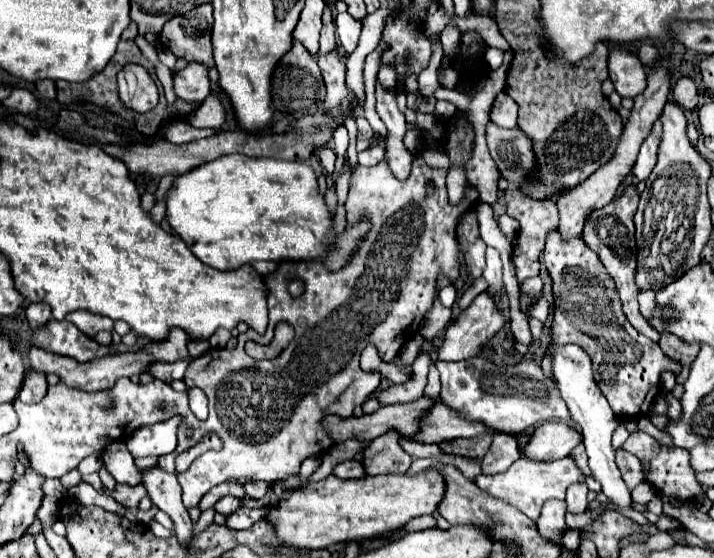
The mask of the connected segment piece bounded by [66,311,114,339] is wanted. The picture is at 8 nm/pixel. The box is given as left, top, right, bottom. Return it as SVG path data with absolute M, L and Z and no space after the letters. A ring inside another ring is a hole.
M76 311L76 313L68 313L66 321L74 323L82 333L86 333L88 337L96 337L100 331L112 331L114 321L108 317L100 317L96 313L88 313L88 311Z

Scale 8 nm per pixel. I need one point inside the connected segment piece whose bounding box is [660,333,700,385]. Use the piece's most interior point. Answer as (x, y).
(673, 346)

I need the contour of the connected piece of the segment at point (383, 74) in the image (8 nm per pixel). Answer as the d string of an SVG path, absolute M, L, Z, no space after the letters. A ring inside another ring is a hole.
M381 67L377 74L377 79L385 89L396 87L397 73L393 67Z

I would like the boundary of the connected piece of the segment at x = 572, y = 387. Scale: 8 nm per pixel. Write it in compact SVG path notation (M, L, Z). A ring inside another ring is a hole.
M564 345L564 347L556 349L554 351L554 377L556 377L556 383L558 383L560 395L566 401L572 417L582 427L592 477L602 485L602 493L612 501L614 507L632 509L634 501L632 501L630 489L622 481L622 473L620 473L620 469L616 465L616 455L614 455L616 451L612 449L612 431L618 427L620 421L612 413L608 401L604 399L604 395L600 393L600 389L598 389L598 385L596 385L596 381L592 377L590 357L578 345Z

